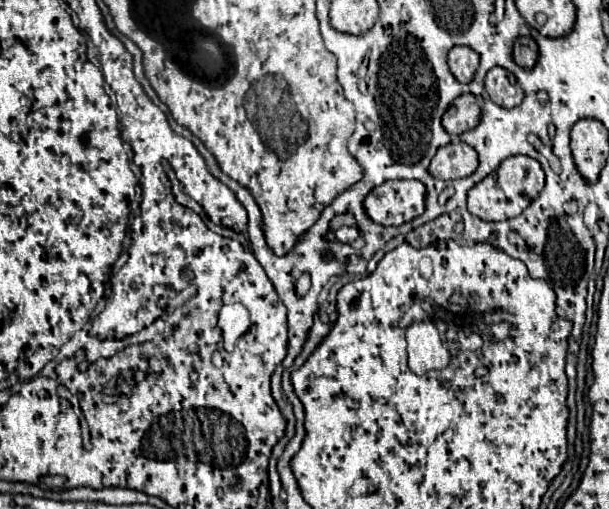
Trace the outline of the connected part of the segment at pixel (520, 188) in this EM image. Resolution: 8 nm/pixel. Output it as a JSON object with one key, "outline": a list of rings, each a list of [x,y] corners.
{"outline":[[[515,155],[505,159],[497,171],[479,181],[467,195],[467,207],[483,221],[505,221],[517,217],[533,199],[539,197],[545,187],[545,173],[537,159],[527,155]]]}

